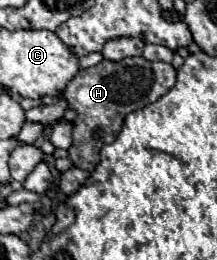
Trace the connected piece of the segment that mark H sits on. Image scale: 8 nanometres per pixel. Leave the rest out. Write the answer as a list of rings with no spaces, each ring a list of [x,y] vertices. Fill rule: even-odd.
[[[128,57],[128,59],[122,59],[120,63],[100,61],[96,67],[88,67],[88,69],[78,71],[78,75],[66,87],[68,107],[72,107],[72,109],[78,111],[78,119],[74,121],[74,133],[72,133],[74,143],[68,149],[68,153],[70,153],[68,157],[72,159],[72,163],[76,167],[80,167],[80,169],[94,171],[94,167],[100,161],[100,149],[106,143],[112,143],[116,139],[116,135],[120,133],[120,127],[122,127],[124,117],[130,111],[136,111],[136,109],[146,107],[146,105],[154,103],[156,99],[160,99],[168,89],[174,87],[174,83],[176,83],[176,69],[170,63],[162,63],[162,61],[152,63],[152,61],[146,61],[142,57]]]

